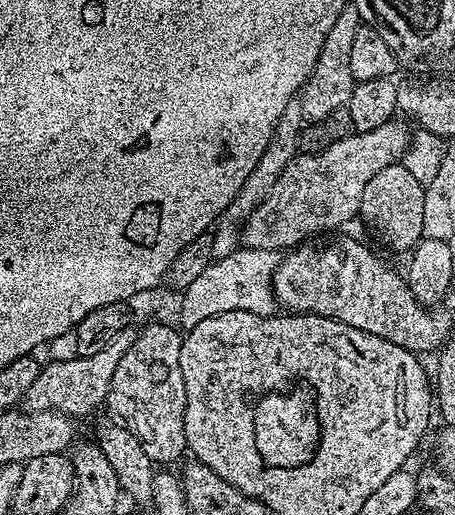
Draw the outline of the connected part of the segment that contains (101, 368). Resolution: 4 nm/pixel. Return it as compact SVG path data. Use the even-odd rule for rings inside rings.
M125 328L115 336L115 340L101 347L97 355L77 356L68 361L51 361L47 365L44 364L40 368L37 380L33 382L33 387L29 387L25 398L26 408L33 411L55 409L58 413L66 413L72 419L87 416L90 418L96 411L104 408L107 392L111 390L113 383L113 371L117 371L117 363L121 363L121 355L125 355L132 340L132 330ZM94 409L99 410L94 411Z

